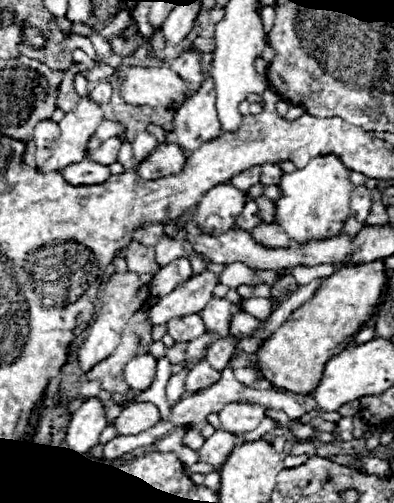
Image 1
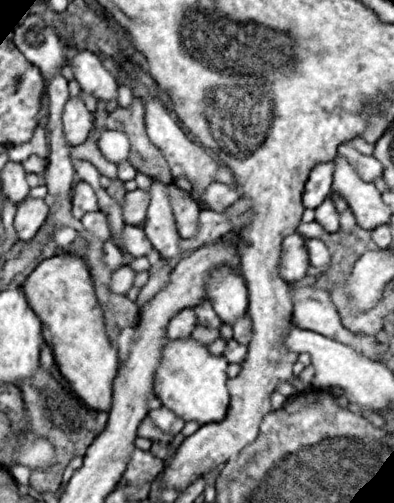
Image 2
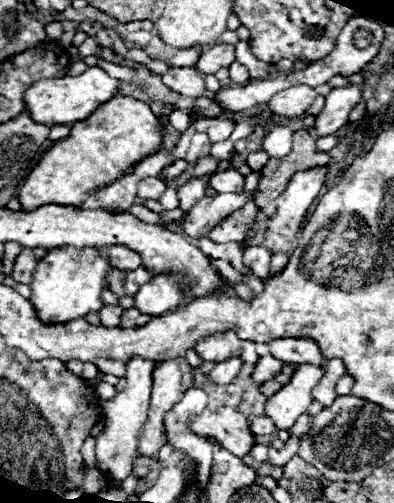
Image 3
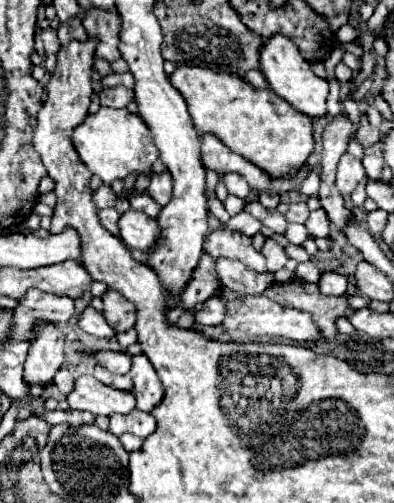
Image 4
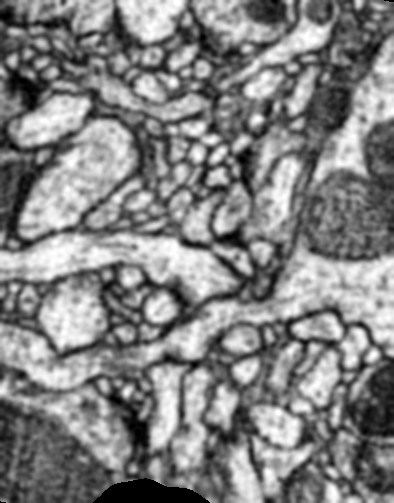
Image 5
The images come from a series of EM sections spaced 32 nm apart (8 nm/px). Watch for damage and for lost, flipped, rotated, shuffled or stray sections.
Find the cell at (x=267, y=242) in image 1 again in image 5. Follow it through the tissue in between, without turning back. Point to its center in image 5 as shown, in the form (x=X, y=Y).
(x=130, y=277)

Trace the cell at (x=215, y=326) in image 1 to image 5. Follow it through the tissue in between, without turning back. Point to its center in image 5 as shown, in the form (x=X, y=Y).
(x=178, y=206)

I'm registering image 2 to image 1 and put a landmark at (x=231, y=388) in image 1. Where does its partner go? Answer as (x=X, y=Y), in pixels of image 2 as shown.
(x=59, y=221)

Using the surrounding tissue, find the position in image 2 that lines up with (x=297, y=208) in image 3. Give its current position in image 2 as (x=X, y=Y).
(x=182, y=143)

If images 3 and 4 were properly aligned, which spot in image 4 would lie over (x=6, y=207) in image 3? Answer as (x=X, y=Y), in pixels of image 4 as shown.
(x=163, y=59)

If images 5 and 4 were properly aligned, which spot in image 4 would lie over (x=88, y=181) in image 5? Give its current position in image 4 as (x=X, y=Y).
(x=245, y=131)

